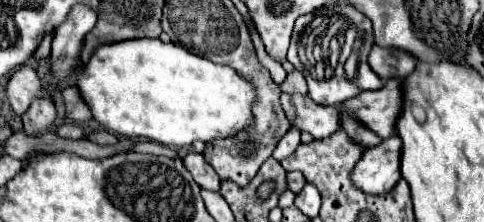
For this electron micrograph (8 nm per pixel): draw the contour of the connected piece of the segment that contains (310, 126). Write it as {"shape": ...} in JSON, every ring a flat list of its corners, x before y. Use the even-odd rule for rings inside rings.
{"shape":[[291,94,291,104,295,108,291,128,309,132,313,138,327,138,339,130,339,114,333,106,319,106,303,94]]}

